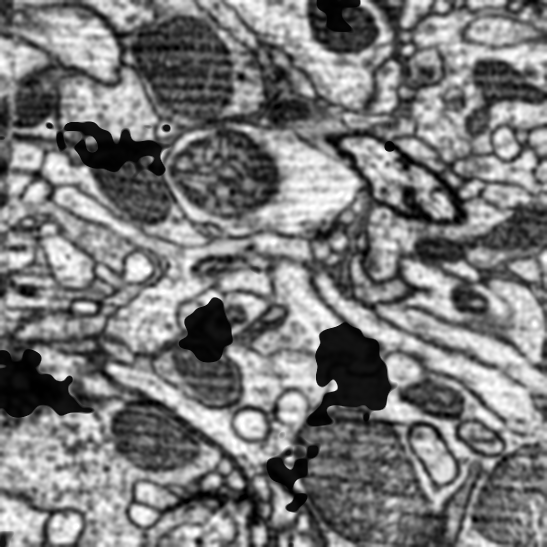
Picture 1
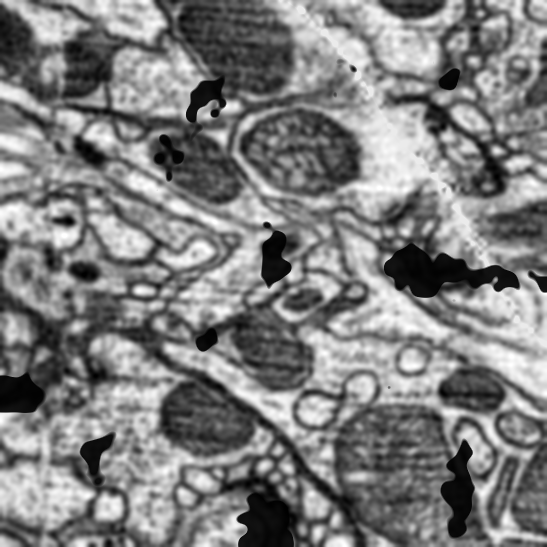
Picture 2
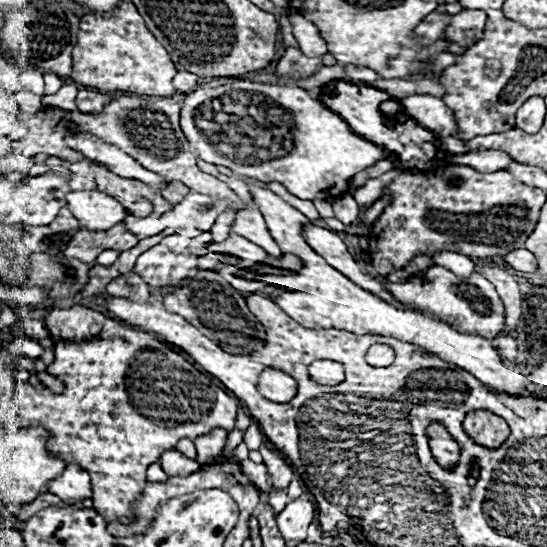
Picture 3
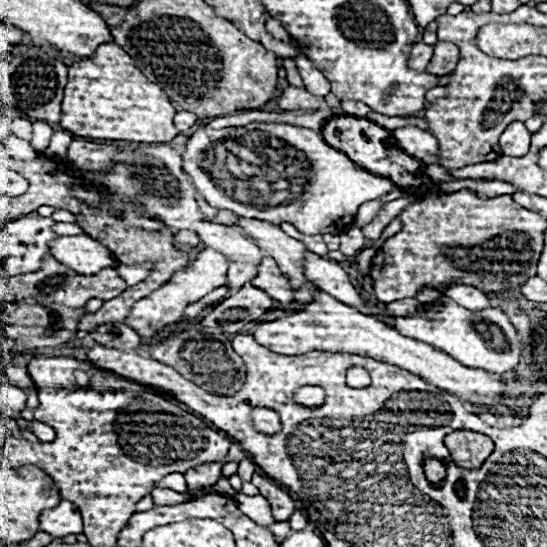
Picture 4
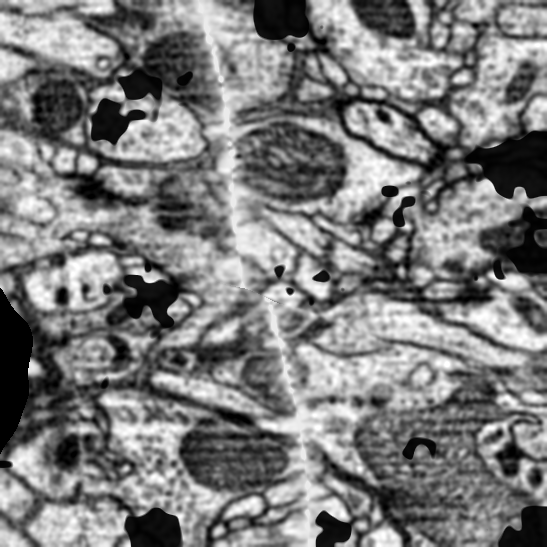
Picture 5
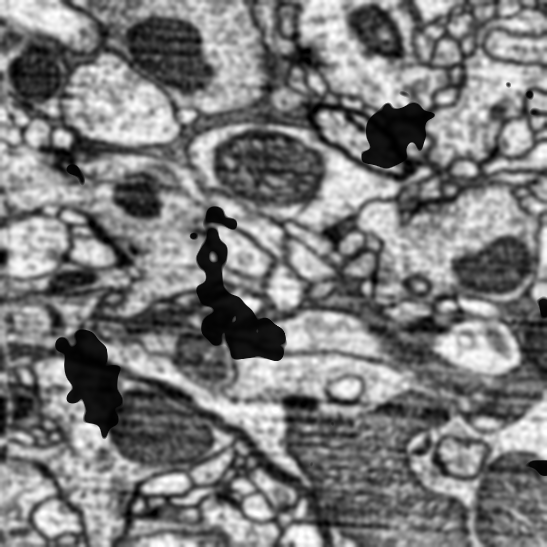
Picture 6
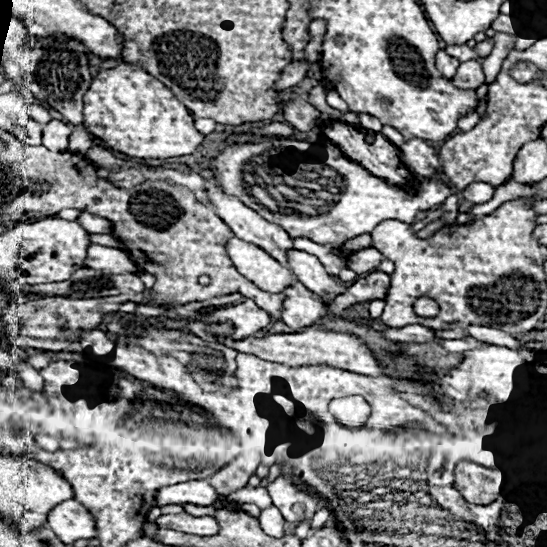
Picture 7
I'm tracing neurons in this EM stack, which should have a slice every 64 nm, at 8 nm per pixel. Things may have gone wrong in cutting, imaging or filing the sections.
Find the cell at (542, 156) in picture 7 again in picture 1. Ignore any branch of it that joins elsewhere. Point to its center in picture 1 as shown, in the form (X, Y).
(507, 147)

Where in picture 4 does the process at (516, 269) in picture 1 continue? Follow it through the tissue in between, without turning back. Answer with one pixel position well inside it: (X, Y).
(537, 290)

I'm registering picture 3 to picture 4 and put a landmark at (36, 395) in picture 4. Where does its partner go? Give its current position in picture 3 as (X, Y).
(51, 349)

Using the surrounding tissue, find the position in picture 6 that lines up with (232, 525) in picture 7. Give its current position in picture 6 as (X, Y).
(215, 513)

